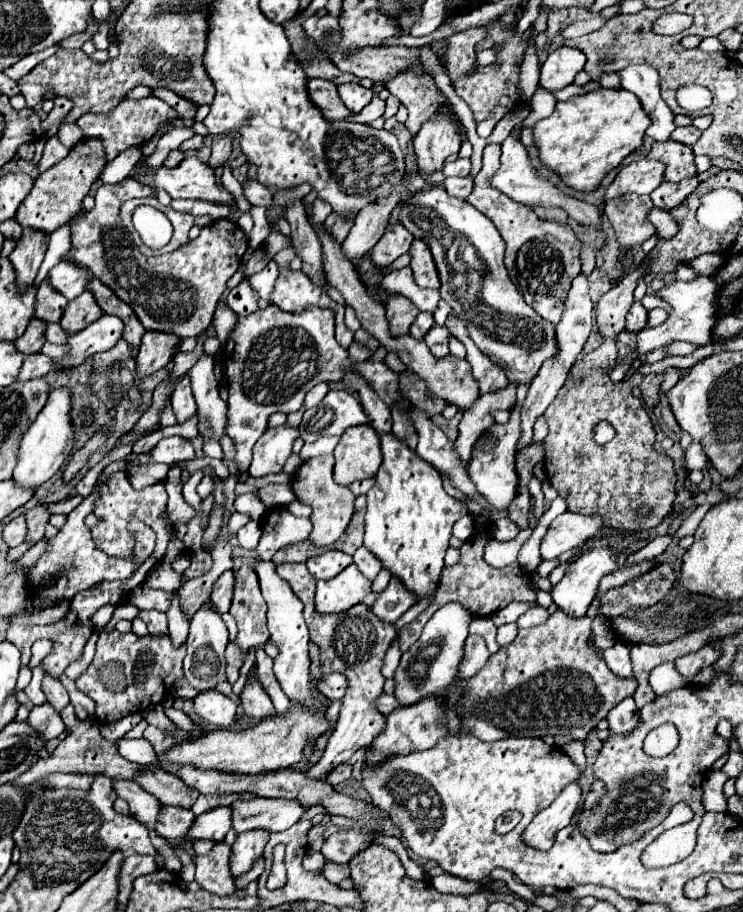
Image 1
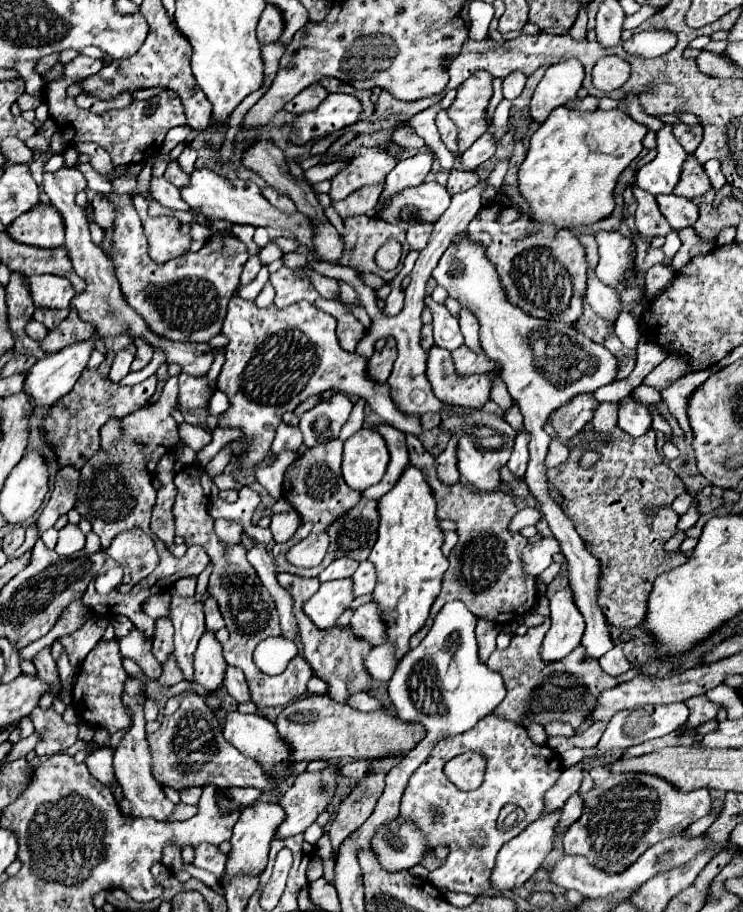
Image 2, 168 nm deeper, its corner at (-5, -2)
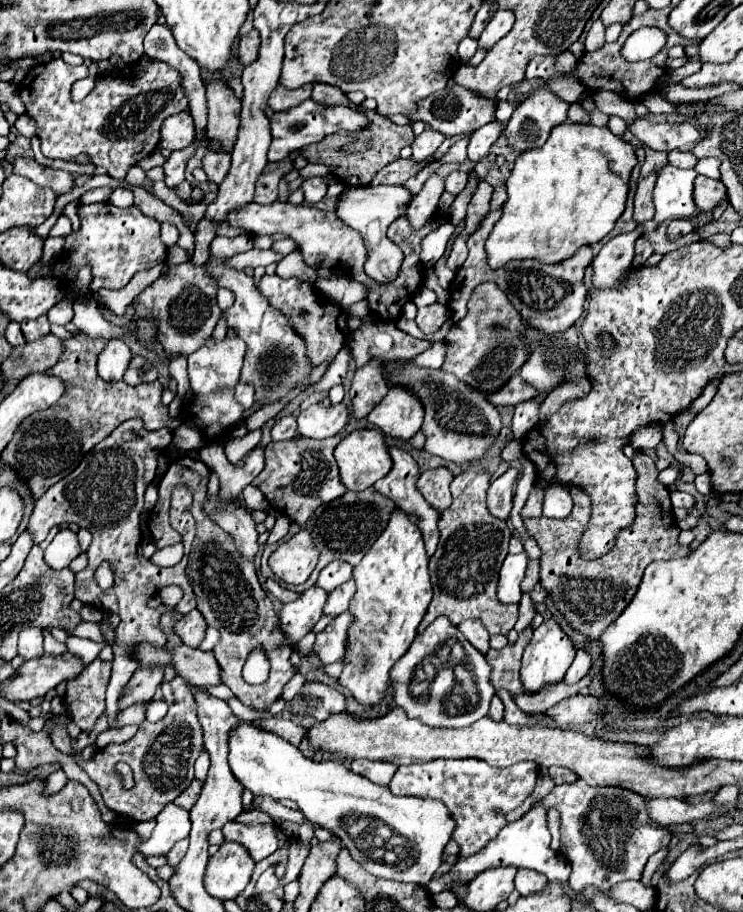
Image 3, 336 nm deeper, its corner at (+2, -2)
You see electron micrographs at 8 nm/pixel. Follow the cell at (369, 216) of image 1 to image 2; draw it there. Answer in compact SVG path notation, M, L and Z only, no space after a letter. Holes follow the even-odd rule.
M428 150L420 152L412 158L406 158L406 160L398 160L396 168L386 178L386 188L384 188L384 192L378 200L378 206L384 206L386 200L390 196L394 196L396 192L400 192L404 188L410 188L410 186L422 184L426 174L432 168L432 160L434 160L434 156Z

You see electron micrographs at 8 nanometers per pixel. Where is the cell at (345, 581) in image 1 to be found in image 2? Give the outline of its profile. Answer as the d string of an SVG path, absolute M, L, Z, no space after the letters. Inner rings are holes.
M330 580L320 584L320 590L304 604L306 616L320 630L332 628L338 616L346 610L346 606L354 600L352 596L352 580Z

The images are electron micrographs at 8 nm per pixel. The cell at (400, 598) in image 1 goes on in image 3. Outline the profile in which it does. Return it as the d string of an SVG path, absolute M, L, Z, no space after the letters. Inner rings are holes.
M343 612L323 632L317 634L313 650L317 652L317 656L321 658L323 664L331 664L331 662L345 658L351 624L353 624L353 614Z

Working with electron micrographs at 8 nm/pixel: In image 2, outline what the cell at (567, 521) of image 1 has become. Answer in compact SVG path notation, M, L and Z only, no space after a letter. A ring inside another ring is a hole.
M542 538L534 544L528 544L522 550L522 570L524 576L538 576L552 564L552 554L560 552L560 542L556 538Z

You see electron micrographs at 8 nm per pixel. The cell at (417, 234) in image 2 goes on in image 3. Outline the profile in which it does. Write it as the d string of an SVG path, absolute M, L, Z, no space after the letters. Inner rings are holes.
M433 174L421 188L421 192L411 200L407 208L407 220L413 230L421 230L437 212L439 196L443 194L443 178Z

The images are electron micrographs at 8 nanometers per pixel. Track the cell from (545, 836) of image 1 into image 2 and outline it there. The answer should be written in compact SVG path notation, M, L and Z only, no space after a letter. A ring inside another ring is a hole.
M554 812L554 814L548 814L548 816L532 822L520 836L512 838L510 842L506 842L500 848L500 852L496 856L496 864L492 868L492 876L490 876L492 890L496 890L496 892L512 890L512 888L524 886L524 882L528 878L532 878L532 874L540 868L540 864L544 862L544 858L548 856L548 852L554 846L554 826L556 826L558 818L560 818L560 812Z

